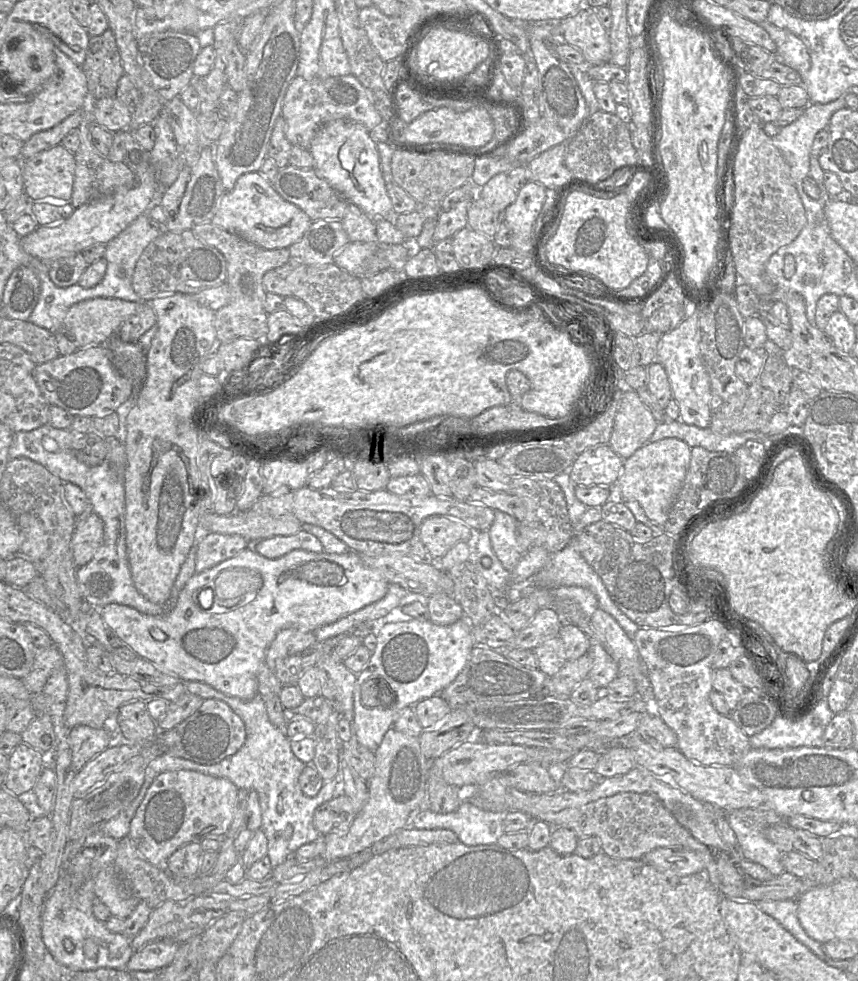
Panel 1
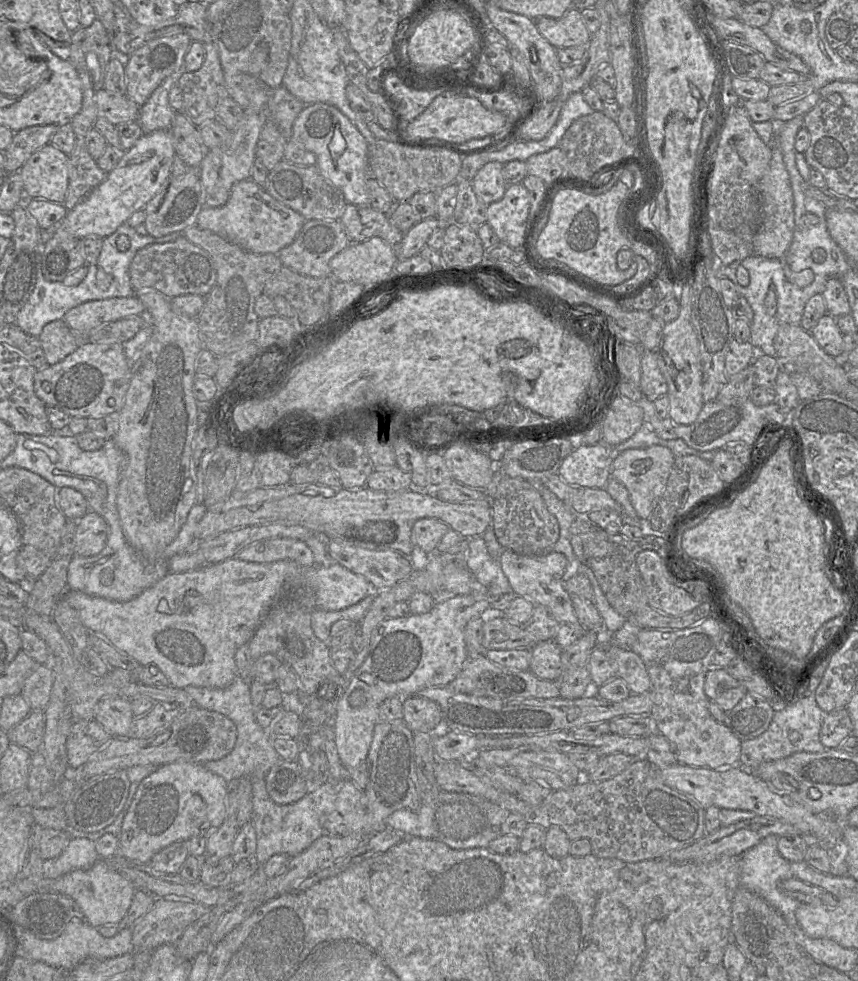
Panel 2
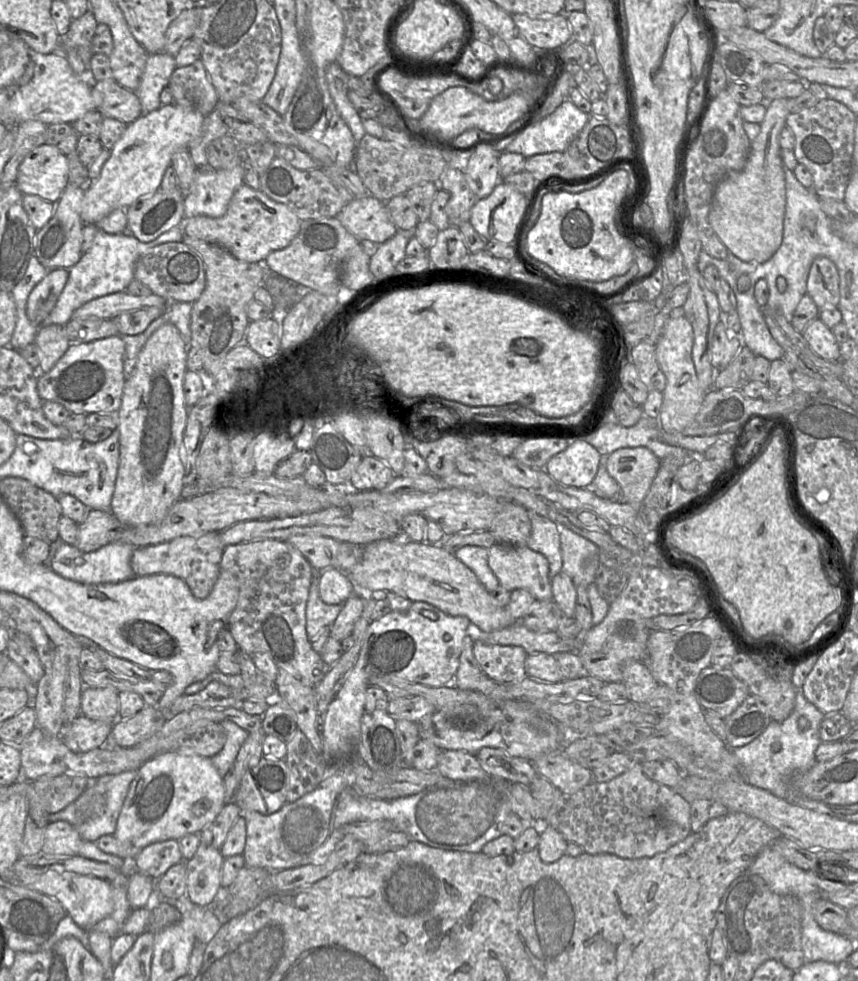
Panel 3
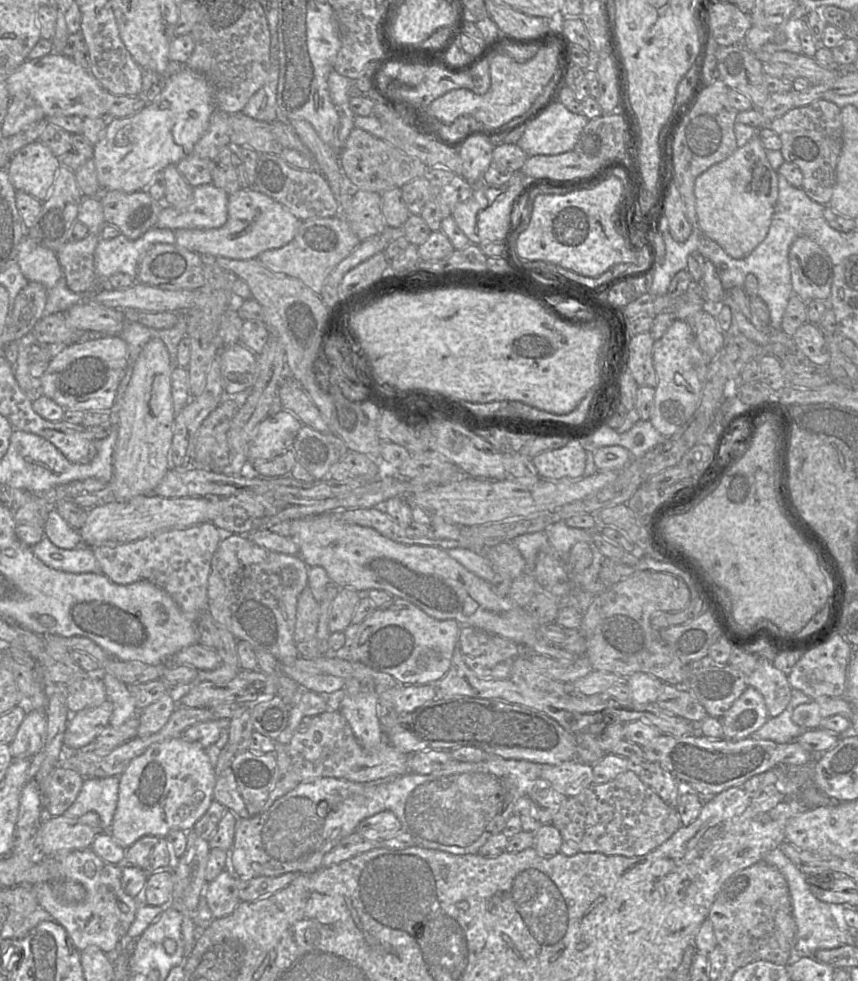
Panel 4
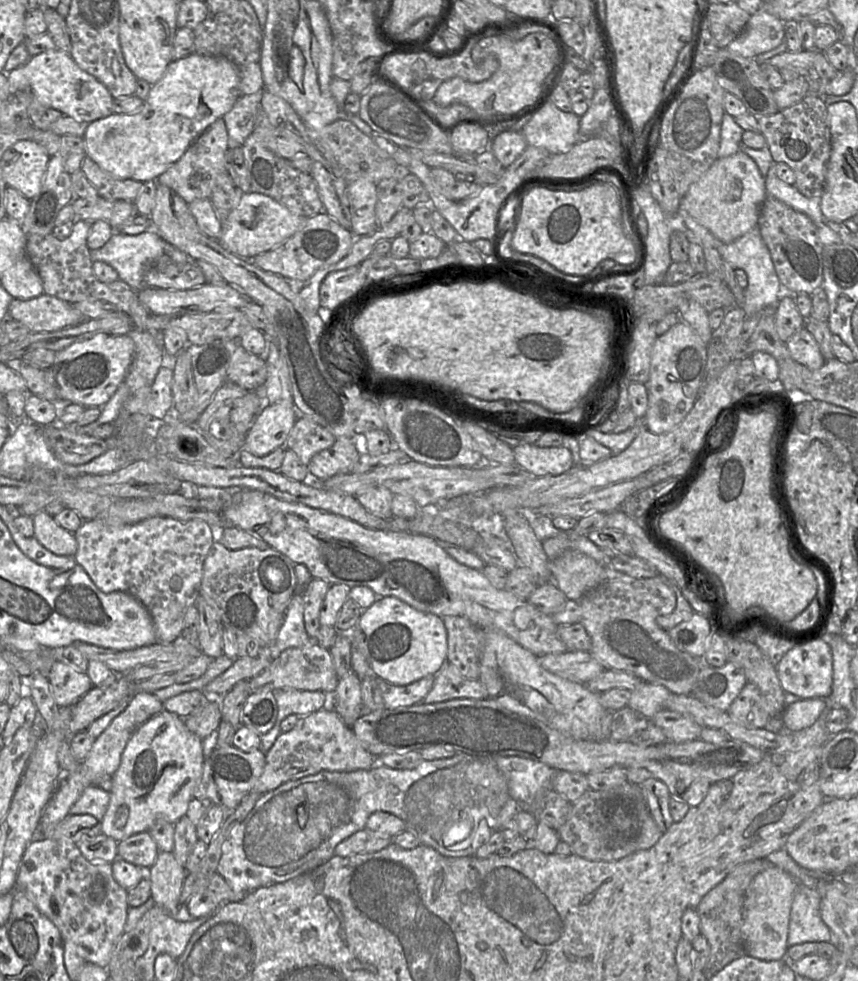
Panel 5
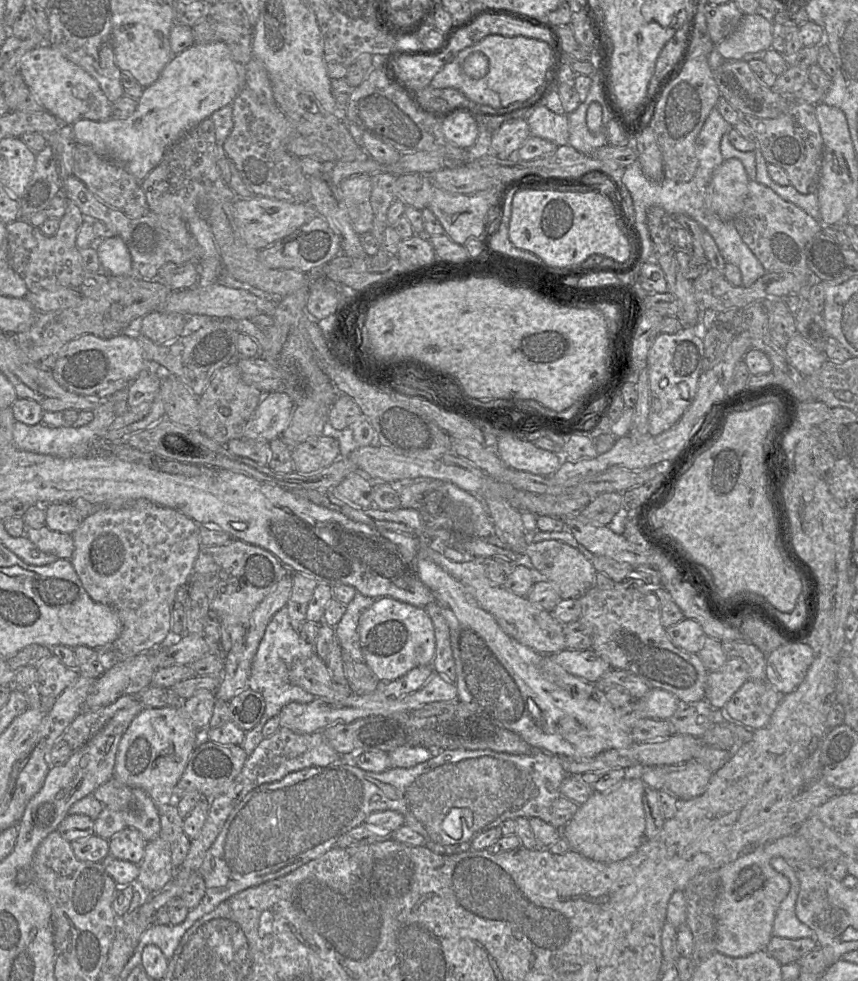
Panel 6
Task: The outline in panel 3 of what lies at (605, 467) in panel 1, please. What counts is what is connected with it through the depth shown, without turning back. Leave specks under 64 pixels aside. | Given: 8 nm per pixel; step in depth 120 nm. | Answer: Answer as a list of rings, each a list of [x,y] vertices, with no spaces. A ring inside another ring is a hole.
[[[583,439],[575,440],[554,455],[545,471],[558,483],[576,488],[591,488],[600,464],[601,454]]]

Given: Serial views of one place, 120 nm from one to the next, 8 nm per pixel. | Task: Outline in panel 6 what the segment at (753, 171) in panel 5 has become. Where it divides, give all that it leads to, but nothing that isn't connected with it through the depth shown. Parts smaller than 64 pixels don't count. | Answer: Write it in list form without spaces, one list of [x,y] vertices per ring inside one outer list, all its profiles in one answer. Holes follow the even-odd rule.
[[[724,160],[714,171],[706,188],[706,204],[720,219],[732,221],[744,207],[749,182],[740,160]]]

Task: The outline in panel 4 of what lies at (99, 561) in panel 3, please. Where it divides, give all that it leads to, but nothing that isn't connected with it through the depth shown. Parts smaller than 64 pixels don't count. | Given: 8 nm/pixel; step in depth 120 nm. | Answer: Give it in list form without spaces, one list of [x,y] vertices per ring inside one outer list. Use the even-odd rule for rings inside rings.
[[[44,537],[30,547],[33,554],[45,565],[70,573],[101,573],[99,563],[91,548],[81,545],[75,549],[62,549]]]

